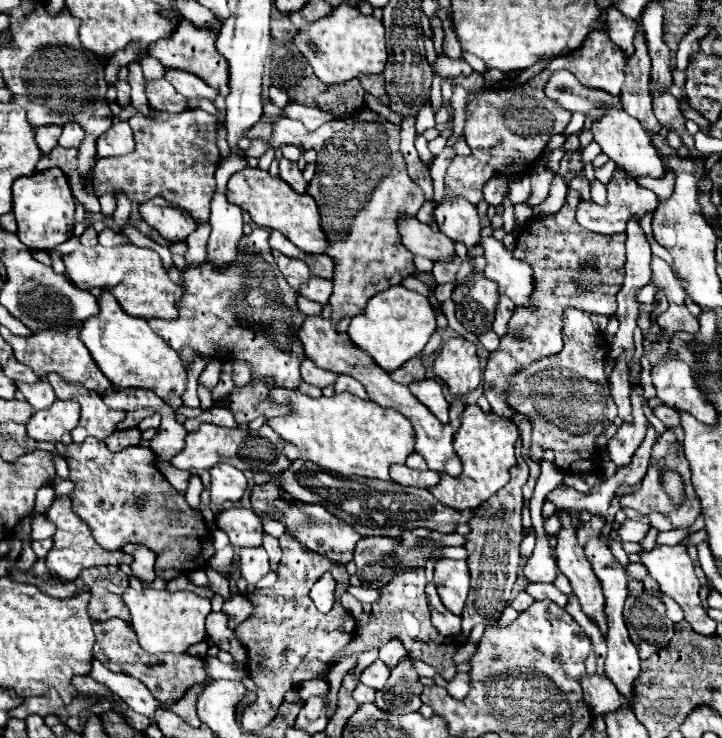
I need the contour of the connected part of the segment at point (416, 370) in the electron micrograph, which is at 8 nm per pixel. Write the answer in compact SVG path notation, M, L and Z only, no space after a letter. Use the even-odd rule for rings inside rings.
M418 358L408 360L408 364L404 364L404 368L400 368L400 372L390 372L390 376L398 384L410 384L414 380L424 378L424 366L422 366L422 362Z

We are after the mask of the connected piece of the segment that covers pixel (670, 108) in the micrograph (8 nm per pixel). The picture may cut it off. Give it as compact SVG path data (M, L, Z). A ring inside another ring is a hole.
M662 92L660 96L654 96L654 116L658 118L658 122L662 126L666 126L668 130L674 130L680 134L682 144L688 148L690 156L694 158L704 158L704 154L700 154L694 146L694 138L688 134L686 130L686 118L680 112L678 100L670 94L670 92Z

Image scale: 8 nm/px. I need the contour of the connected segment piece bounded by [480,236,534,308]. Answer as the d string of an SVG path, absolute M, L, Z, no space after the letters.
M492 236L482 238L480 246L488 260L484 276L498 284L498 292L508 296L516 306L530 308L530 294L534 292L534 276L528 264L522 264Z

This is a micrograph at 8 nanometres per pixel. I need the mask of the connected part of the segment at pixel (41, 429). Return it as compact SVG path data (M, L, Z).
M56 400L50 408L34 412L26 424L28 436L34 440L58 442L64 432L72 432L80 418L80 404L76 400Z

